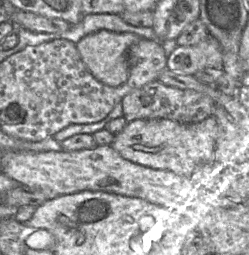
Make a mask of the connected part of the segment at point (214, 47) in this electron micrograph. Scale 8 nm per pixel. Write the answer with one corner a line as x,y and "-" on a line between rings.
211,35
195,46
174,46
167,57
167,69
175,73
194,76
206,68
223,69
220,44

